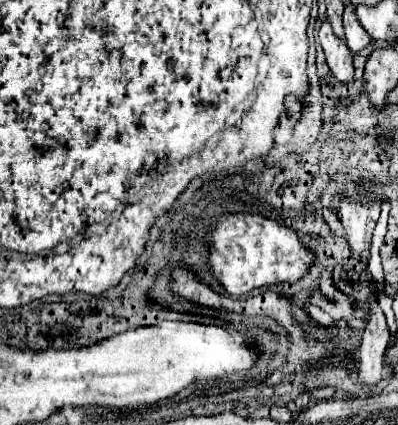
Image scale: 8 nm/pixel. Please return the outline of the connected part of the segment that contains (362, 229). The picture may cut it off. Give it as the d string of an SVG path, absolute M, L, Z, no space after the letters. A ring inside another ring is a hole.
M348 199L340 201L338 217L346 229L346 239L350 245L350 255L368 265L368 255L372 247L372 233L380 215L380 205L358 205Z

